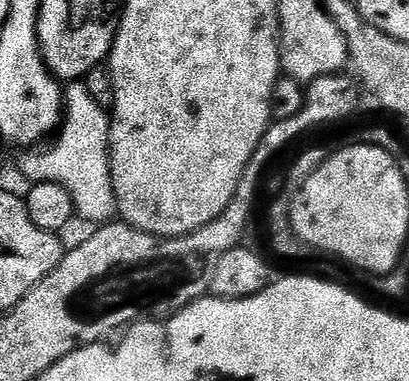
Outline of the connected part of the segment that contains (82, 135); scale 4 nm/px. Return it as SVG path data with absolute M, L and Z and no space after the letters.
M75 80L65 87L62 125L52 141L23 154L26 155L22 158L22 174L27 183L60 184L73 196L74 213L79 219L106 224L118 214L110 171L110 114L107 107L92 100L85 81Z

